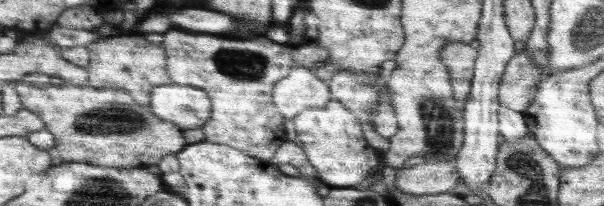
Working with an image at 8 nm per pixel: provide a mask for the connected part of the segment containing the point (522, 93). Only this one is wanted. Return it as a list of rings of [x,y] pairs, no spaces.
[[[527,50],[515,53],[506,63],[499,80],[499,104],[524,113],[546,75],[548,72],[543,72],[535,62],[531,62]]]

